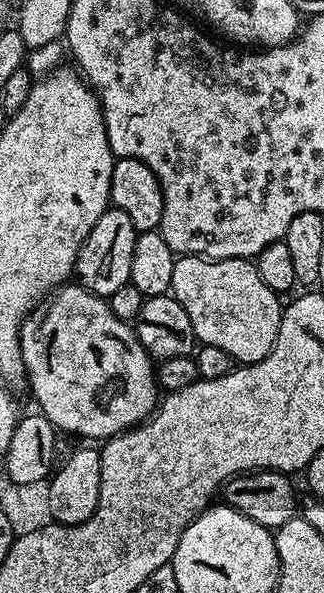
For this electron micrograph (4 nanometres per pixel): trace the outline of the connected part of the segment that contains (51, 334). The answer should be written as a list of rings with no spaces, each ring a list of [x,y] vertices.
[[[67,284],[59,286],[54,291],[52,297],[45,303],[44,310],[46,315],[42,318],[42,323],[37,326],[34,320],[27,320],[22,323],[22,333],[20,335],[20,345],[22,347],[22,368],[24,371],[25,381],[30,381],[30,386],[34,389],[34,398],[38,401],[37,409],[47,420],[55,426],[59,431],[67,430],[70,434],[79,434],[82,438],[102,438],[101,440],[109,440],[124,434],[127,430],[131,430],[134,426],[140,426],[151,414],[154,413],[160,402],[160,387],[156,377],[156,366],[136,336],[133,325],[124,320],[120,320],[120,316],[112,313],[109,301],[101,294],[93,294],[91,290],[87,290],[81,284]]]

